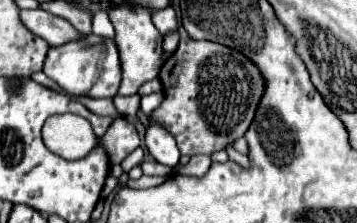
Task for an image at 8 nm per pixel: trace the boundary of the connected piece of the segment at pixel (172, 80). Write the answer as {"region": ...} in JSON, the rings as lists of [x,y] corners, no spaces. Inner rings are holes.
{"region":[[[182,27],[178,33],[180,45],[166,59],[158,75],[164,87],[164,103],[154,109],[150,119],[174,135],[182,155],[212,155],[232,145],[248,131],[264,95],[264,77],[248,57],[240,55],[240,51],[212,41],[194,41]]]}

